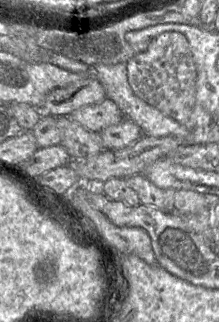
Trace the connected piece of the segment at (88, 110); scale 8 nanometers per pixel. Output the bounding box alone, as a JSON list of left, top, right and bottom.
[69,98,125,133]

